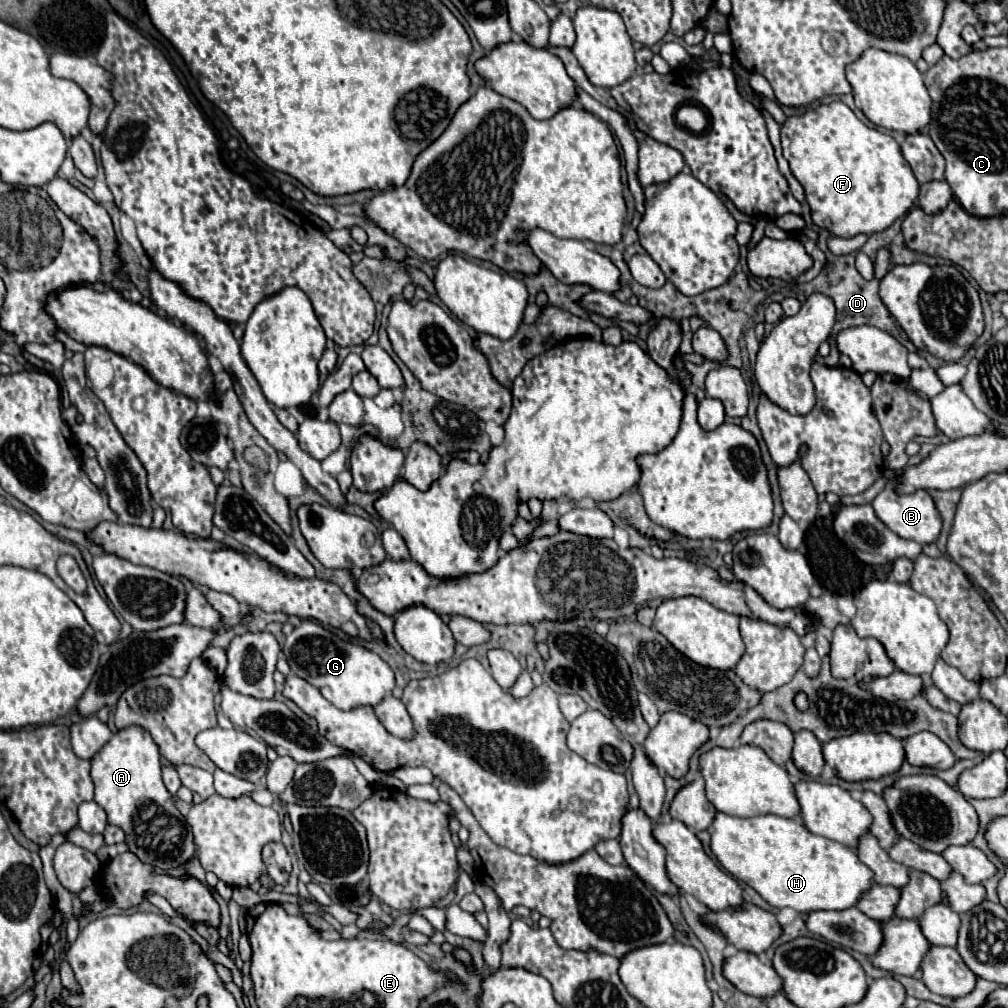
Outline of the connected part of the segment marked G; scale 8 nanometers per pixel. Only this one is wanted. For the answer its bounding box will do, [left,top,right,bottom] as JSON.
[282,619,394,711]

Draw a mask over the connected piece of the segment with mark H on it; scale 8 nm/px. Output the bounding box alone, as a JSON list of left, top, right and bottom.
[710,811,872,913]

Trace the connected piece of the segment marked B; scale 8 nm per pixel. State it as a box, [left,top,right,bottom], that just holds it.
[872,469,942,545]

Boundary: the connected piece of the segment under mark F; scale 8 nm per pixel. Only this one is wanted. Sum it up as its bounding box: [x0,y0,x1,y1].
[782,101,918,239]

